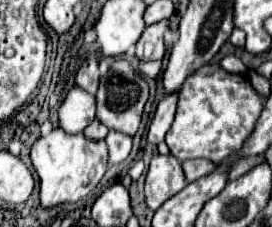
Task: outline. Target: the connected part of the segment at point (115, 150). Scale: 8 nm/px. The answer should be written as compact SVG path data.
M110 130L108 136L106 136L106 144L108 144L108 154L110 154L108 164L116 166L116 164L120 164L122 160L128 158L130 148L132 148L130 146L132 138L126 138L126 134L118 134L118 132Z

